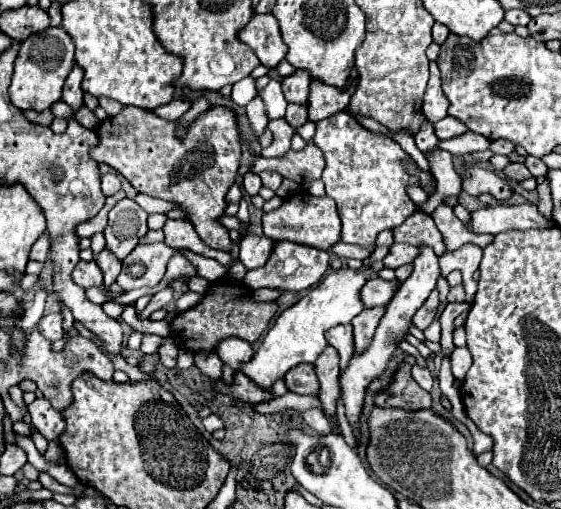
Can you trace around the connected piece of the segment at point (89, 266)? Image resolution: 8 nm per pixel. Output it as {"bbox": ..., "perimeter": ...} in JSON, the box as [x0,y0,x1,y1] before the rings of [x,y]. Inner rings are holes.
{"bbox":[72,260,102,288],"perimeter":[[[80,260],[76,268],[72,270],[72,280],[82,286],[82,288],[92,288],[92,286],[102,286],[102,270],[94,260],[84,262]]]}

